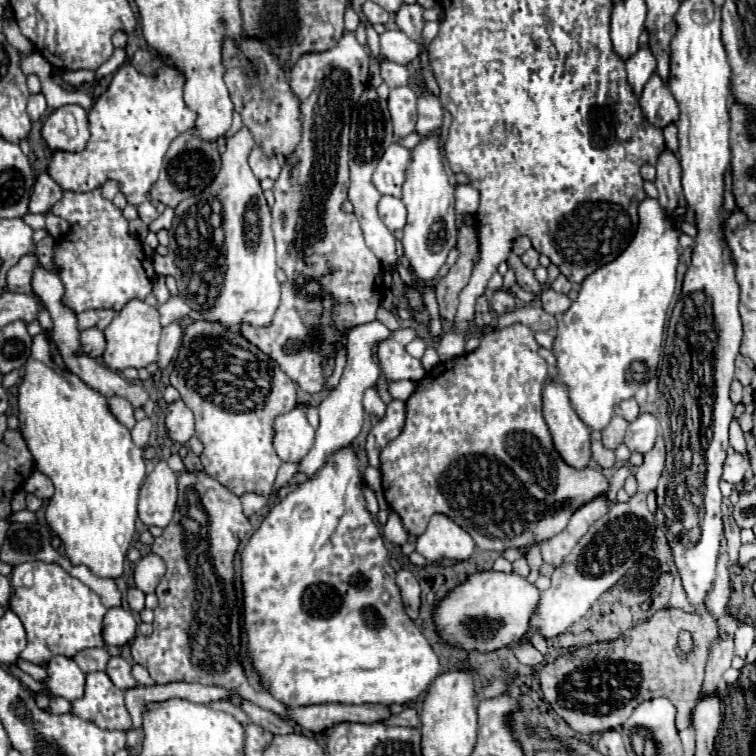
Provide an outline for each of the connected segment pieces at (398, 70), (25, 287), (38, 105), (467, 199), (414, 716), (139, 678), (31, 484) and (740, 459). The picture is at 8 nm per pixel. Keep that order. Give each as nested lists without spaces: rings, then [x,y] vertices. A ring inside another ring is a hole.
[[[384,59],[380,63],[380,75],[384,79],[384,83],[394,89],[394,87],[402,87],[402,85],[408,85],[408,79],[410,79],[410,73],[404,65],[396,65],[394,61],[388,61]]]
[[[24,255],[10,271],[8,271],[8,291],[12,293],[32,293],[32,271],[36,267],[36,255]]]
[[[40,93],[40,95],[30,95],[30,101],[28,101],[28,115],[30,115],[30,119],[32,119],[32,123],[36,123],[36,121],[40,121],[44,115],[46,115],[46,99],[44,99],[44,95]]]
[[[458,185],[456,187],[456,223],[462,223],[462,217],[466,213],[476,213],[478,209],[478,191],[470,185]]]
[[[404,707],[402,713],[398,715],[392,715],[388,717],[388,721],[384,721],[384,725],[406,725],[406,727],[420,727],[420,719],[418,719],[418,713],[416,709],[412,707]]]
[[[138,663],[132,665],[132,677],[134,677],[136,683],[140,683],[140,685],[154,685],[152,677],[148,675],[148,671],[146,671],[142,665],[138,665]]]
[[[34,469],[30,473],[30,477],[28,477],[28,481],[24,481],[24,491],[34,493],[40,499],[50,499],[54,495],[52,481],[44,473],[40,473],[38,469]]]
[[[732,453],[728,455],[726,463],[724,463],[724,473],[722,473],[722,479],[732,483],[732,485],[740,485],[746,477],[746,473],[750,471],[750,457],[748,453]]]

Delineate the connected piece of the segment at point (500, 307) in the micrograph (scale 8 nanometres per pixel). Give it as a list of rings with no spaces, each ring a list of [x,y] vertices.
[[[494,291],[492,297],[490,297],[490,307],[494,313],[502,315],[502,313],[508,313],[508,311],[514,311],[514,295],[510,291]]]

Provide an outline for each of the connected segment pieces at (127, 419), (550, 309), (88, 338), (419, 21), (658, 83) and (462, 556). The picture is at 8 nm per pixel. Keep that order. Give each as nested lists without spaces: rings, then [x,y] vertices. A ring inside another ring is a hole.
[[[110,397],[108,399],[108,407],[112,409],[112,415],[122,425],[126,425],[128,429],[134,427],[134,423],[136,423],[136,419],[134,419],[134,407],[126,399],[122,399],[122,397]]]
[[[544,289],[544,293],[540,295],[540,301],[542,301],[542,309],[550,315],[558,315],[558,313],[564,313],[572,301],[568,299],[568,295],[564,293],[556,293],[552,289]]]
[[[92,327],[80,333],[80,353],[96,359],[104,353],[104,349],[106,349],[106,339],[100,329]]]
[[[402,3],[396,11],[394,21],[400,31],[404,31],[422,49],[422,29],[424,29],[424,7],[420,3]]]
[[[656,73],[644,87],[644,93],[640,97],[640,107],[644,117],[658,129],[664,129],[666,125],[678,121],[678,103],[672,97],[666,83]]]
[[[434,515],[426,531],[416,541],[416,551],[428,561],[468,561],[474,553],[474,547],[476,543],[472,537],[446,515]]]

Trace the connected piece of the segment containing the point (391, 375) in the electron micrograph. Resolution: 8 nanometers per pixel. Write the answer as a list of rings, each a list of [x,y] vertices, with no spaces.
[[[402,329],[394,331],[390,339],[380,343],[378,355],[380,355],[380,369],[388,377],[388,383],[398,379],[410,379],[420,381],[426,371],[418,359],[406,353],[406,343],[410,343],[416,337],[414,329]]]

